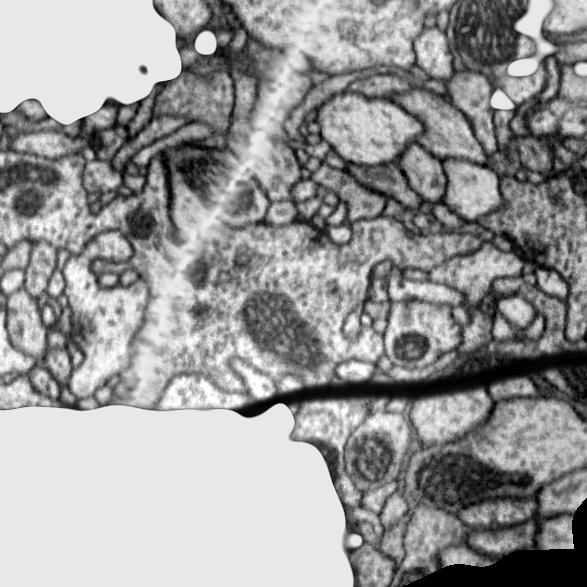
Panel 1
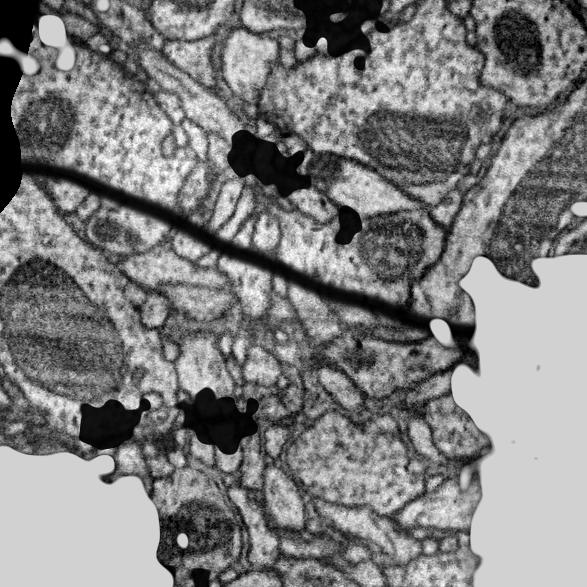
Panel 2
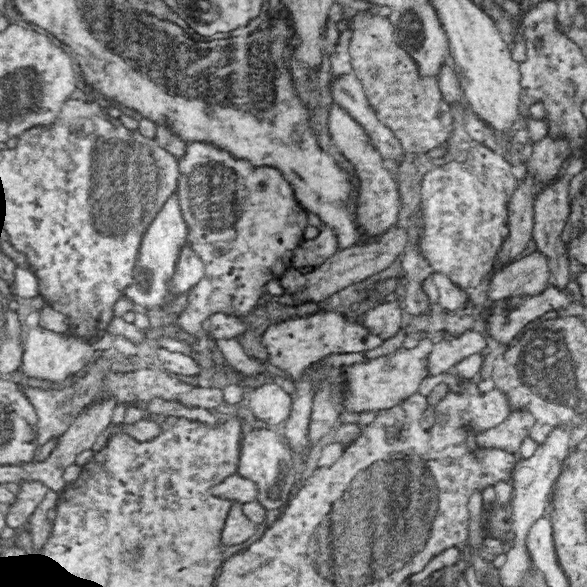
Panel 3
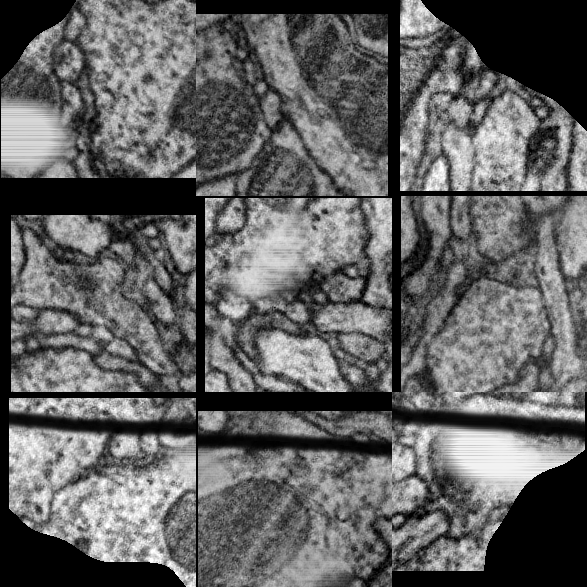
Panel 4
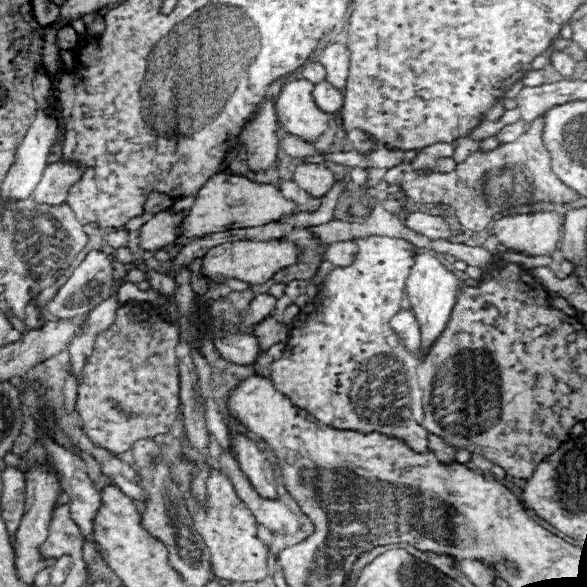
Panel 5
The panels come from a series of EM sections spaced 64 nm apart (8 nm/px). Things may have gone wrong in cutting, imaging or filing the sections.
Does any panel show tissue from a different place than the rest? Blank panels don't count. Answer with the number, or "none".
1

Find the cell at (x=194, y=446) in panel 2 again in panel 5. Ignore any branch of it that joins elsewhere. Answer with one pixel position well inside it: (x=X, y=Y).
(x=117, y=240)

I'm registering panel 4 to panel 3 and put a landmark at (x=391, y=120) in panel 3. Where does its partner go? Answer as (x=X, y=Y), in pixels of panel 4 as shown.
(x=480, y=215)

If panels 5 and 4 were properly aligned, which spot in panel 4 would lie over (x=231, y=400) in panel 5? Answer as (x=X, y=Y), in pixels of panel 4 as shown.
(x=416, y=261)

